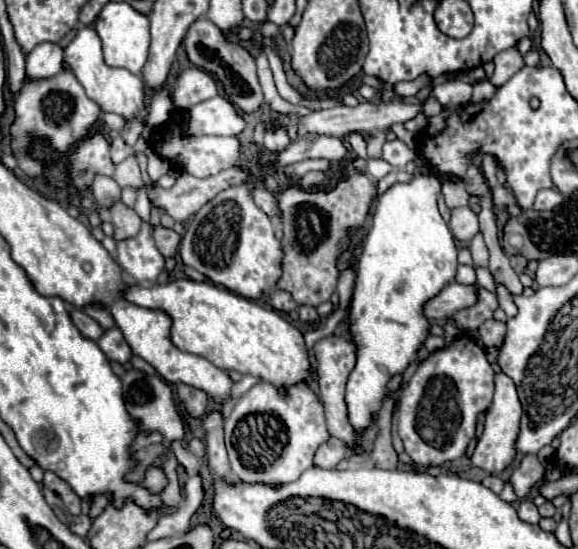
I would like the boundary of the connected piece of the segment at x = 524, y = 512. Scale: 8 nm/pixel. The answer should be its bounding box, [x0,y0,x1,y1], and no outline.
[517,500,541,524]

